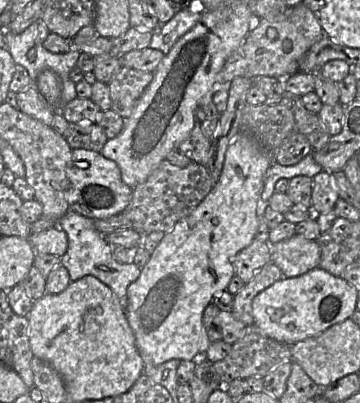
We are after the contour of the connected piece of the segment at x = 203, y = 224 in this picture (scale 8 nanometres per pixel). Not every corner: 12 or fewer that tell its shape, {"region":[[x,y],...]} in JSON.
{"region":[[248,134],[127,289],[144,363],[197,361],[273,161]]}

